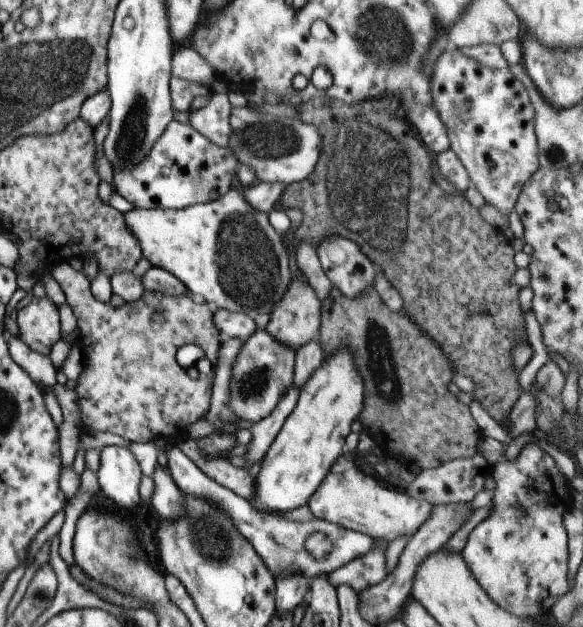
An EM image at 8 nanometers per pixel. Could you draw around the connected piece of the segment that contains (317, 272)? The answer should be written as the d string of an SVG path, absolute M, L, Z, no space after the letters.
M300 241L297 246L296 261L308 278L310 286L315 291L318 299L322 302L326 296L329 295L330 290L334 286L325 271L322 269L318 254L317 247Z

